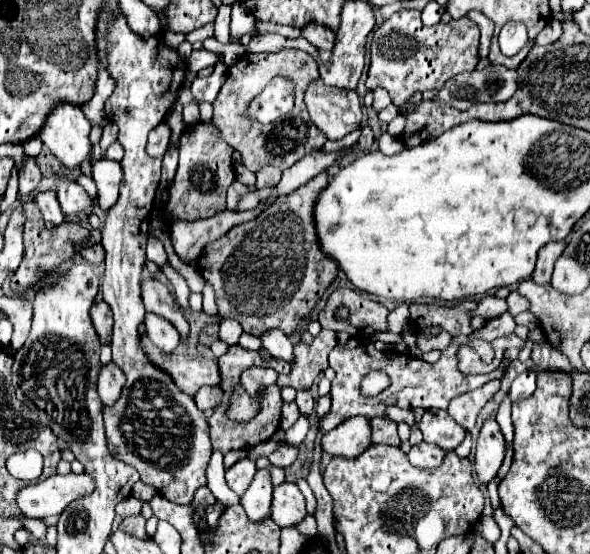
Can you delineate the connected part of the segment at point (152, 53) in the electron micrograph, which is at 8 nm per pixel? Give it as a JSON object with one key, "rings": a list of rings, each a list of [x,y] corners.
{"rings":[[[120,16],[120,18],[114,22],[114,36],[110,36],[110,46],[108,46],[108,70],[110,70],[110,74],[116,78],[116,90],[114,90],[114,94],[106,100],[106,116],[120,128],[118,142],[124,146],[124,158],[122,158],[124,182],[122,182],[122,186],[120,186],[120,198],[118,198],[118,202],[106,212],[106,222],[104,222],[104,228],[102,228],[102,246],[104,246],[104,250],[106,250],[106,270],[104,270],[104,278],[102,278],[102,294],[104,294],[104,300],[110,304],[110,308],[112,308],[112,312],[114,312],[112,360],[118,364],[118,368],[120,368],[120,370],[124,372],[124,376],[126,376],[126,384],[124,384],[124,388],[122,388],[122,394],[120,394],[118,402],[112,404],[112,406],[104,406],[104,410],[102,410],[102,414],[104,414],[104,426],[106,426],[106,438],[108,438],[108,450],[112,452],[114,458],[118,458],[118,460],[122,460],[122,462],[134,466],[134,468],[140,472],[140,480],[146,482],[146,484],[152,484],[154,488],[158,488],[158,492],[164,494],[164,498],[168,498],[168,500],[172,500],[172,502],[176,502],[176,504],[190,504],[194,492],[196,492],[200,486],[206,484],[204,472],[206,472],[208,460],[210,460],[210,456],[212,456],[212,446],[210,446],[210,436],[208,436],[208,420],[206,420],[206,416],[198,410],[194,398],[188,396],[188,394],[184,394],[184,392],[180,392],[180,388],[174,384],[172,376],[170,376],[170,374],[164,374],[164,370],[160,370],[158,366],[154,366],[154,364],[148,360],[148,356],[146,356],[146,352],[144,352],[144,348],[142,348],[142,340],[140,340],[140,336],[142,336],[142,334],[140,334],[140,324],[142,324],[142,318],[144,318],[144,314],[146,314],[144,304],[142,304],[142,298],[140,298],[140,282],[142,282],[142,270],[144,270],[144,264],[146,264],[148,214],[150,214],[150,210],[152,210],[152,206],[154,206],[154,194],[156,194],[156,188],[158,188],[158,182],[160,182],[160,164],[162,164],[160,158],[150,158],[150,156],[146,154],[144,148],[146,148],[146,136],[148,136],[148,132],[150,132],[152,128],[156,128],[160,122],[164,122],[166,114],[168,114],[170,108],[174,106],[174,102],[176,102],[176,98],[178,98],[178,90],[180,90],[180,86],[182,86],[182,82],[184,82],[186,64],[178,58],[178,52],[176,52],[174,48],[168,48],[168,46],[164,44],[162,32],[160,32],[160,38],[148,38],[148,40],[144,40],[144,38],[132,34],[132,30],[130,30],[128,24],[126,24],[126,18]]]}

